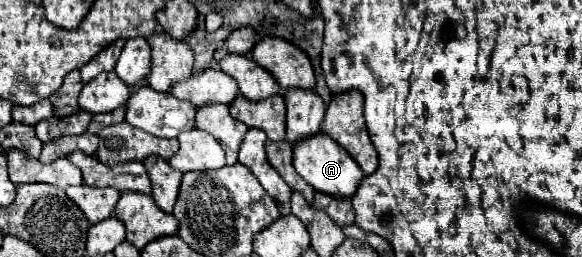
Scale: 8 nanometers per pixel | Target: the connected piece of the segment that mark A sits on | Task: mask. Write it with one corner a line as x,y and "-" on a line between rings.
317,132
317,136
309,136
309,140
301,140
301,144
293,144
293,166
299,172
299,176
303,176
315,190
337,198
343,196
351,198
365,176
361,168
351,160
351,156
325,132

